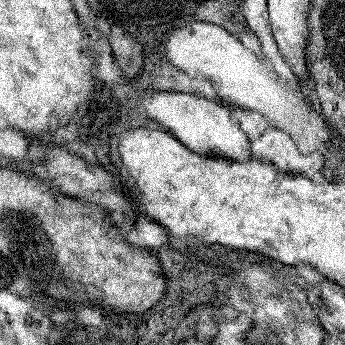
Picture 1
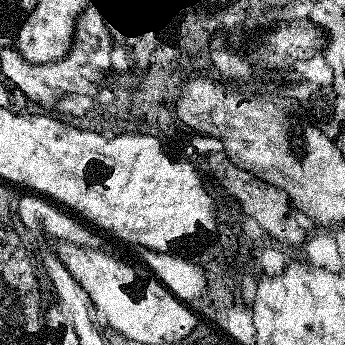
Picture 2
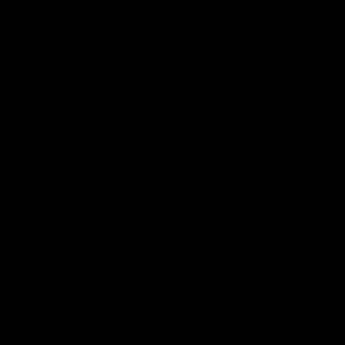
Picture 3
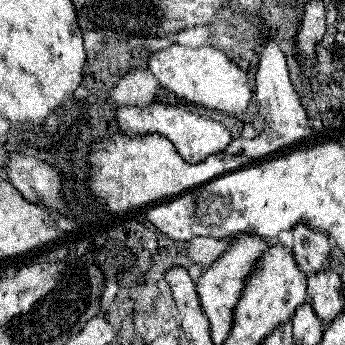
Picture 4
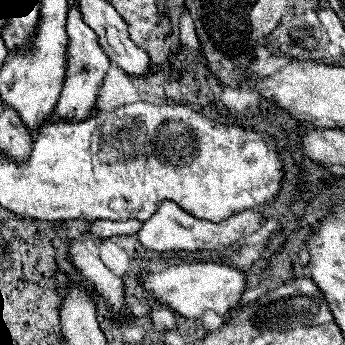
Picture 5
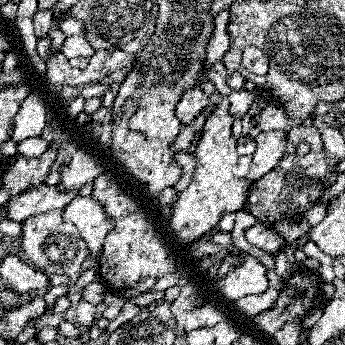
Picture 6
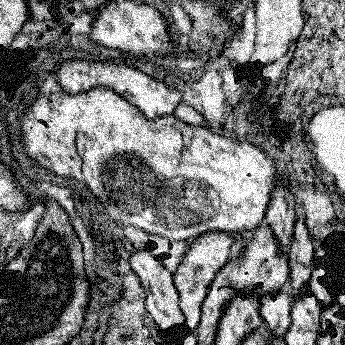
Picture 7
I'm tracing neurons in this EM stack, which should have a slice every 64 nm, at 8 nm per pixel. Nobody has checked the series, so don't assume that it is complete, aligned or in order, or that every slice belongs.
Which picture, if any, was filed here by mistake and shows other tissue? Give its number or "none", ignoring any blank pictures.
6

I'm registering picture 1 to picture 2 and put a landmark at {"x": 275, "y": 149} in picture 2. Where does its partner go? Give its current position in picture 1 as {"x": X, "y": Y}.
{"x": 49, "y": 232}

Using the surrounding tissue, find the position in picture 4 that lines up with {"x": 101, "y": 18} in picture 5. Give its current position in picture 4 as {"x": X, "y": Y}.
{"x": 190, "y": 320}

